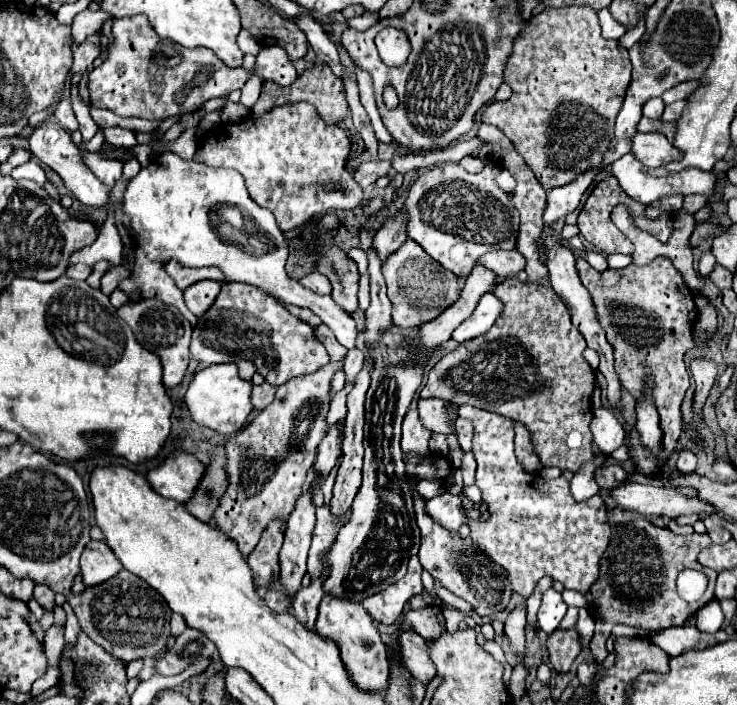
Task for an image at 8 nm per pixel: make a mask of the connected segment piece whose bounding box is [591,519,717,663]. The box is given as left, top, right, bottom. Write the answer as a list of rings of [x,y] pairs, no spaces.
[[[635,519],[627,525],[615,527],[605,557],[601,559],[601,575],[597,583],[591,587],[591,603],[595,605],[593,613],[603,617],[603,621],[595,621],[595,635],[591,639],[591,653],[597,663],[601,663],[607,657],[605,643],[607,637],[611,635],[611,629],[617,623],[629,627],[641,627],[651,633],[663,631],[665,627],[671,625],[683,625],[693,611],[699,611],[707,601],[713,599],[717,573],[711,569],[703,571],[709,577],[709,589],[705,599],[697,603],[687,603],[677,595],[675,589],[675,579],[679,571],[703,569],[701,565],[697,565],[697,553],[709,543],[711,539],[707,533],[703,535],[693,533],[689,537],[679,537],[669,529],[655,527],[645,519]]]

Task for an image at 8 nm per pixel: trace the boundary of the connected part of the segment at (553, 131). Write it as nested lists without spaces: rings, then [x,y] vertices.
[[[565,7],[565,9],[543,9],[537,17],[529,19],[529,23],[525,25],[525,29],[513,39],[513,51],[505,63],[505,71],[503,71],[503,81],[513,89],[513,95],[509,101],[505,103],[489,103],[483,113],[481,113],[481,121],[499,127],[507,139],[511,139],[511,143],[515,145],[517,153],[525,159],[525,163],[531,167],[531,171],[535,173],[535,177],[539,179],[539,183],[545,189],[553,189],[553,187],[561,187],[567,185],[569,181],[573,181],[573,177],[577,177],[577,173],[589,169],[589,165],[597,165],[597,161],[601,161],[601,153],[605,153],[607,145],[609,145],[609,137],[613,137],[613,125],[615,125],[615,117],[623,105],[623,97],[625,91],[631,83],[631,61],[625,49],[621,49],[617,45],[617,41],[607,41],[601,37],[601,27],[599,27],[599,19],[597,13],[589,7]]]

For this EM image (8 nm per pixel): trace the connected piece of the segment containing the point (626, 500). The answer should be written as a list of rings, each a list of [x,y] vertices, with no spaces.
[[[627,481],[625,485],[609,491],[609,495],[627,509],[633,509],[641,515],[649,517],[679,517],[691,513],[713,515],[717,507],[699,499],[699,497],[685,497],[673,487],[653,487],[653,485],[639,485]]]

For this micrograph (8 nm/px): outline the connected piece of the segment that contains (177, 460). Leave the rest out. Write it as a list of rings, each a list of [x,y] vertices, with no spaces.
[[[177,451],[175,455],[167,457],[159,467],[151,469],[147,479],[159,495],[179,503],[187,503],[195,495],[203,473],[205,467],[199,459],[189,453]]]

